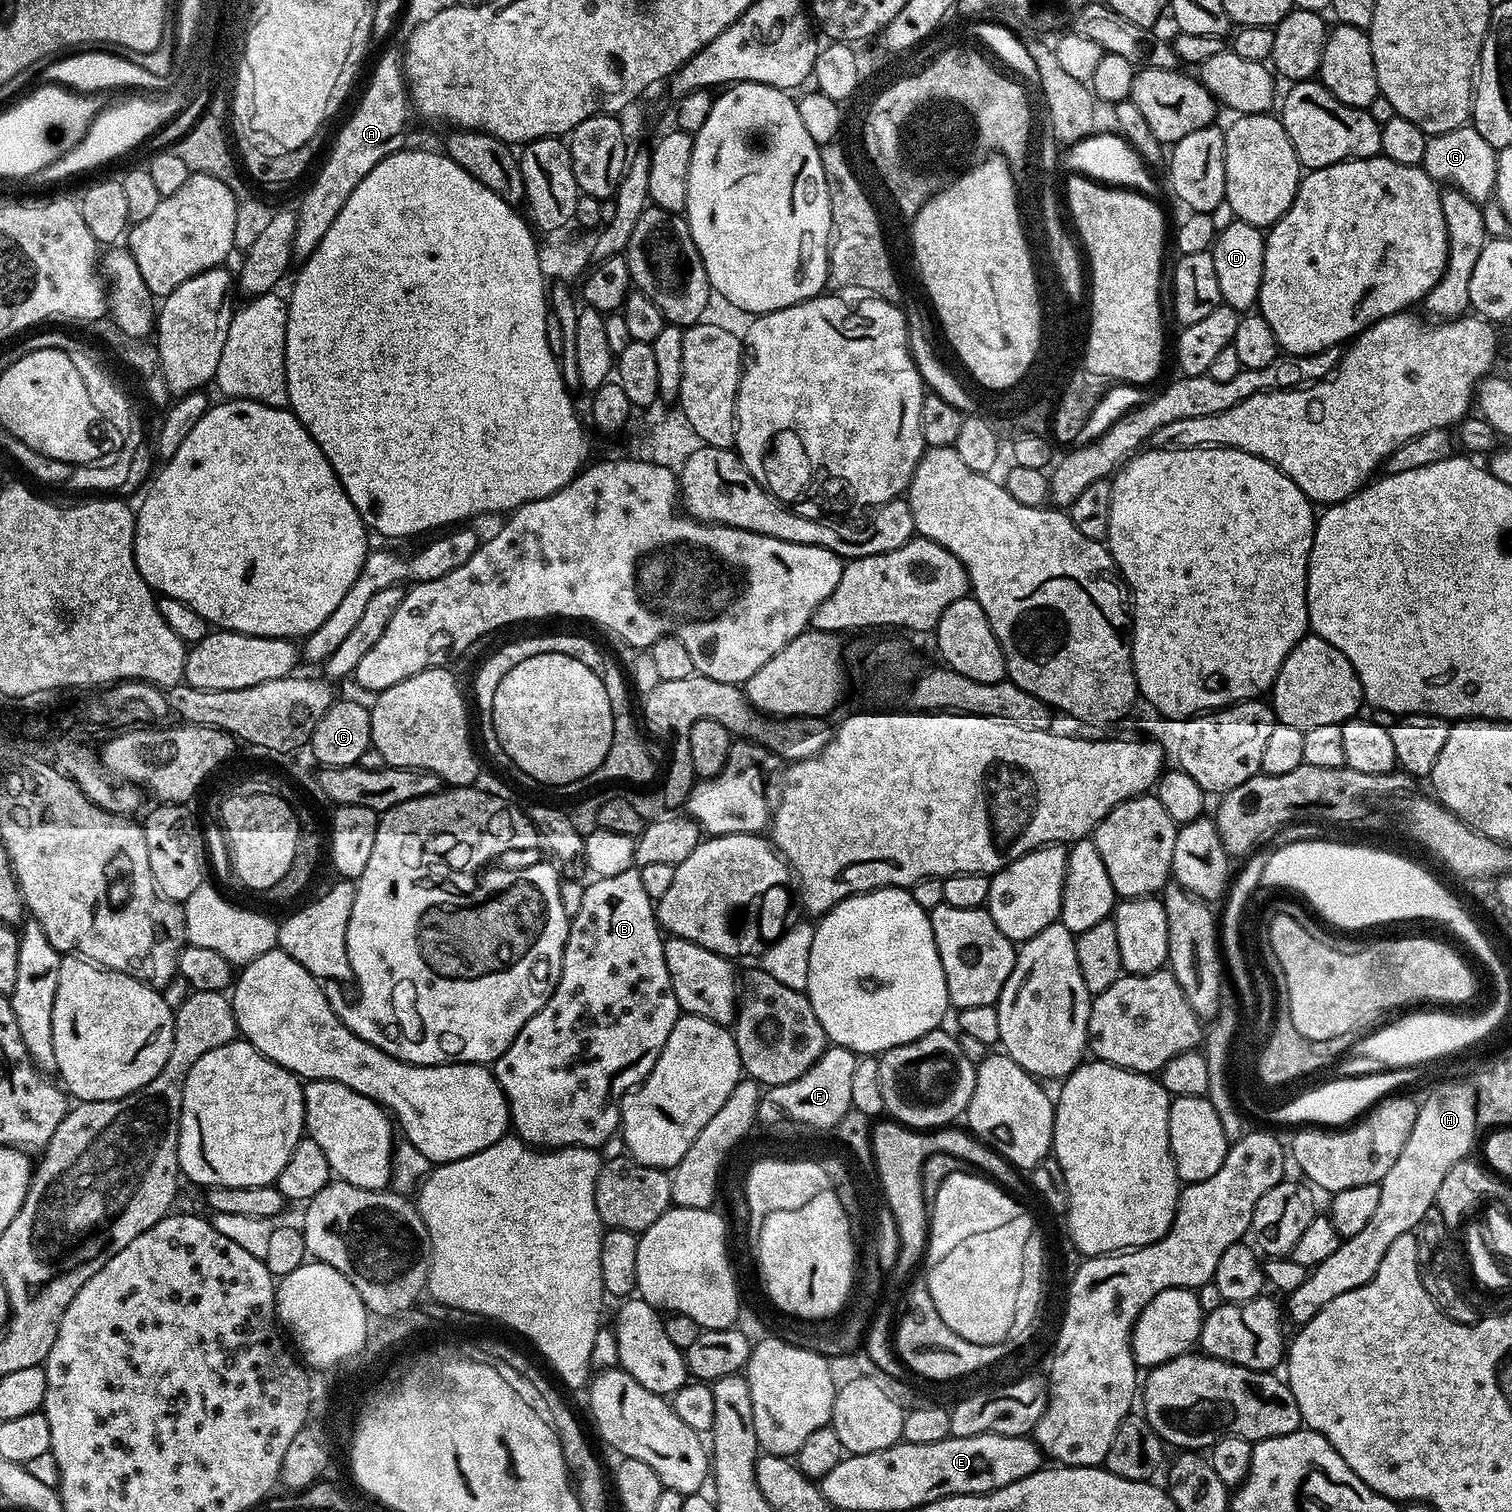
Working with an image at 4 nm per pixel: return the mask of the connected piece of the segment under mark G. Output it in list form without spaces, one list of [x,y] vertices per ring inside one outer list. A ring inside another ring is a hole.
[[[1467,124],[1447,131],[1446,134],[1429,137],[1422,167],[1433,180],[1452,185],[1476,203],[1484,204],[1495,193],[1497,158],[1497,149],[1478,133],[1475,125]]]

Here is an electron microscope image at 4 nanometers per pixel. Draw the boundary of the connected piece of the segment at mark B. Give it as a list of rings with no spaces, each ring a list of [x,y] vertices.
[[[630,867],[622,874],[614,874],[610,878],[596,878],[591,882],[593,884],[589,883],[584,889],[582,906],[579,907],[578,914],[570,917],[568,937],[562,954],[560,981],[554,994],[550,994],[546,1006],[542,1006],[542,1010],[538,1010],[538,1014],[534,1014],[534,1018],[530,1018],[530,1022],[526,1022],[526,1026],[522,1026],[522,1030],[518,1030],[518,1038],[514,1038],[514,1042],[498,1057],[494,1065],[495,1078],[500,1084],[500,1089],[508,1098],[508,1114],[515,1135],[519,1136],[525,1144],[535,1146],[540,1150],[603,1149],[603,1144],[612,1135],[617,1135],[620,1126],[619,1103],[608,1104],[608,1099],[611,1096],[619,1097],[643,1082],[657,1062],[658,1054],[662,1054],[662,1046],[666,1046],[666,1038],[670,1038],[670,1030],[674,1030],[674,1026],[682,1014],[678,1006],[678,998],[674,994],[670,982],[670,970],[666,970],[665,937],[662,935],[660,925],[656,923],[654,902],[642,887],[639,871],[635,867]]]

